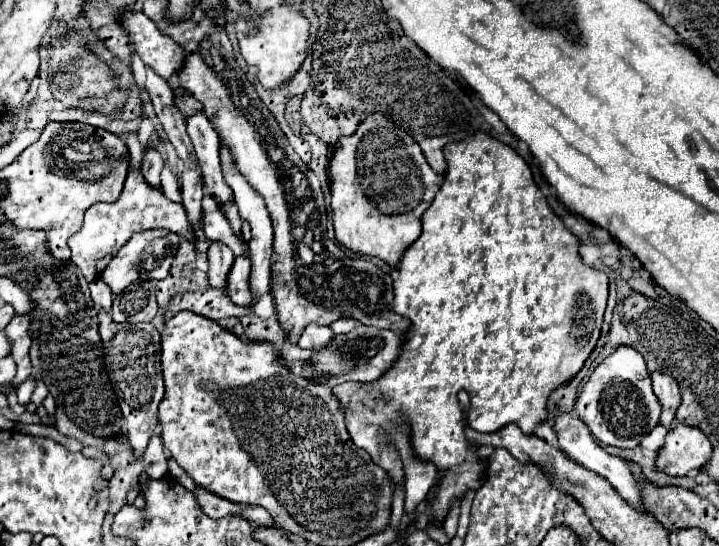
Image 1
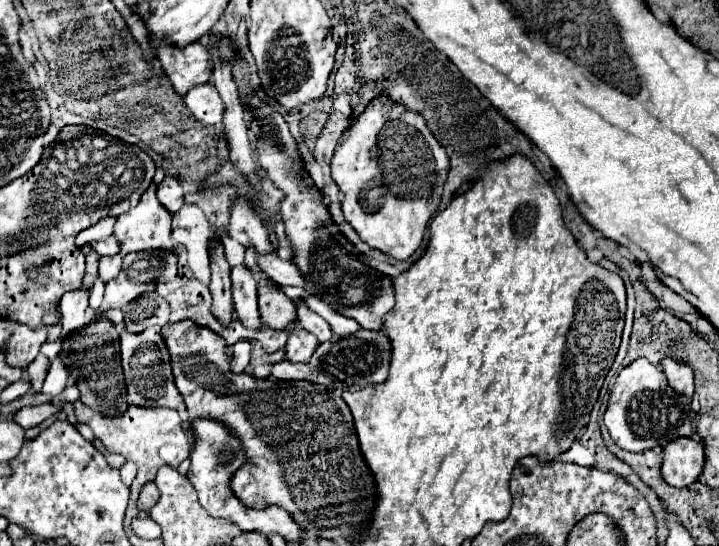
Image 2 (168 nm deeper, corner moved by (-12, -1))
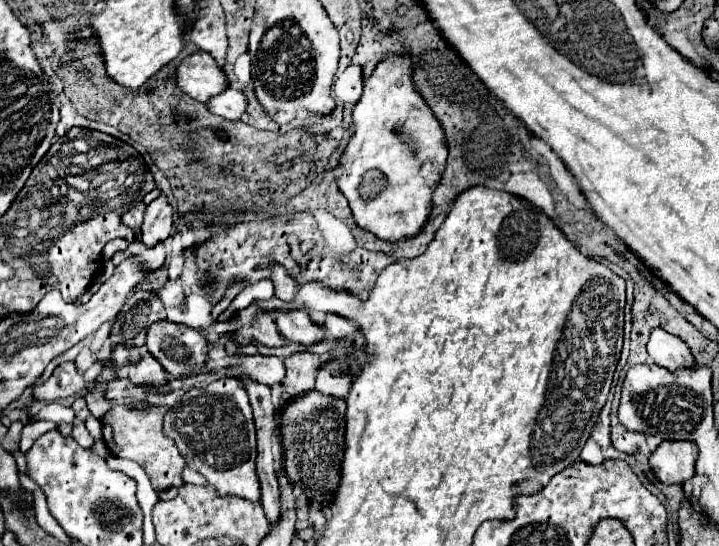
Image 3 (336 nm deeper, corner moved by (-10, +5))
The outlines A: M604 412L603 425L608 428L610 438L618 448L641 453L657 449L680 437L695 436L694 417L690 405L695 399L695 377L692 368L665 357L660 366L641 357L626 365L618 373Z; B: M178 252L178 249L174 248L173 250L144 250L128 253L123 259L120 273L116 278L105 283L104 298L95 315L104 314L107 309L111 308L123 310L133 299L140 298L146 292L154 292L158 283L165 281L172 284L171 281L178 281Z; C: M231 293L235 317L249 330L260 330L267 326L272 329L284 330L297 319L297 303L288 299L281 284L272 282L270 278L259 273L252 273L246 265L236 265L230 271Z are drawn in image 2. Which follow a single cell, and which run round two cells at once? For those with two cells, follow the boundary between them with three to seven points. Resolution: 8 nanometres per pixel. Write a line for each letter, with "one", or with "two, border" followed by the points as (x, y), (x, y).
A: two, border (660, 366), (666, 377), (667, 384), (680, 395), (692, 401)
B: one
C: two, border (261, 276), (257, 280), (256, 298), (259, 318), (263, 325)

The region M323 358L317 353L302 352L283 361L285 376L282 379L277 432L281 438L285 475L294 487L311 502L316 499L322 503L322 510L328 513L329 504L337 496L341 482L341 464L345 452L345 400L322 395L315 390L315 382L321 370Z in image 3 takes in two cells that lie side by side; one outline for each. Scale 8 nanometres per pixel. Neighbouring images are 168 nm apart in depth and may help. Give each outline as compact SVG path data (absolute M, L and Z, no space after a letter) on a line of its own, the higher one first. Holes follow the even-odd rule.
M302 352L283 361L285 376L282 379L282 397L280 397L278 411L287 402L315 390L315 382L321 370L323 358L317 353Z
M313 390L287 402L275 414L277 432L281 438L285 475L294 487L311 502L316 499L322 503L322 510L328 513L329 504L337 496L341 482L341 464L345 452L345 400L322 395Z

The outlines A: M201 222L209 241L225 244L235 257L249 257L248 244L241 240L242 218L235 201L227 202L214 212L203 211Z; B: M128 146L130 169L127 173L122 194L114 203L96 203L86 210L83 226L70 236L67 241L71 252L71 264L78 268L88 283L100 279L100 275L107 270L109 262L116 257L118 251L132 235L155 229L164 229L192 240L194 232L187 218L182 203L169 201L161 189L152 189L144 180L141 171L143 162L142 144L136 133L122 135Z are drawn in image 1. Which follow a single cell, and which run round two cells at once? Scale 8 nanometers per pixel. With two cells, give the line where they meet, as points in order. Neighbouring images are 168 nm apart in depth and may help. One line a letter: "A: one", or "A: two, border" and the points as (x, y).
A: two, border (222, 208), (221, 210), (231, 229), (241, 237)
B: one

